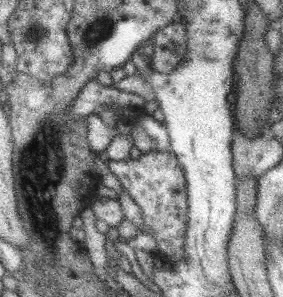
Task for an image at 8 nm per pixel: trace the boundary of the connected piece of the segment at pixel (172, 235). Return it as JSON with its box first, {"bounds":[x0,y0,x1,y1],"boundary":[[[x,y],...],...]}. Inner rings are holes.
{"bounds":[109,150,187,264],"boundary":[[[151,150],[143,153],[138,159],[129,157],[123,160],[109,160],[109,169],[117,176],[118,180],[127,187],[135,202],[142,208],[144,223],[142,231],[150,234],[157,242],[158,256],[161,256],[167,263],[173,264],[185,258],[185,234],[187,220],[186,203],[186,179],[182,167],[178,166],[178,161],[170,152],[157,152]]]}

